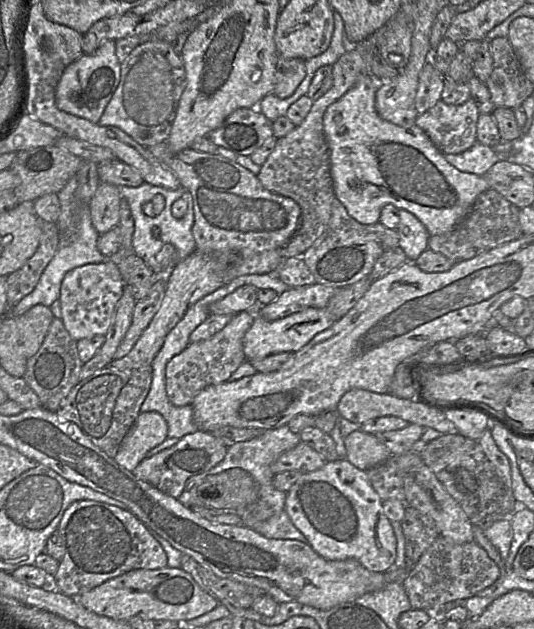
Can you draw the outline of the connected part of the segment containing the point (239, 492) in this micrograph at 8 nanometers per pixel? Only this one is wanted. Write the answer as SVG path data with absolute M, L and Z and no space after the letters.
M286 425L277 429L265 430L254 439L238 442L228 448L224 459L215 467L190 477L177 499L188 508L201 506L214 509L217 514L237 515L241 518L240 525L252 528L284 510L287 494L274 487L273 477L275 474L272 472L271 466L282 453L293 449L299 442L301 442L299 434L292 432Z

